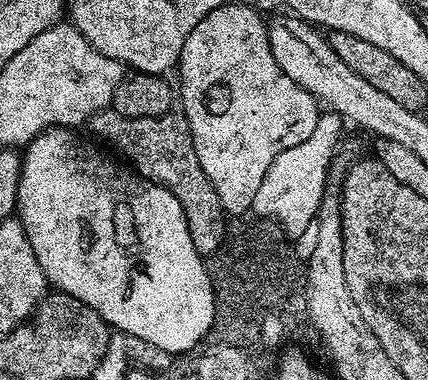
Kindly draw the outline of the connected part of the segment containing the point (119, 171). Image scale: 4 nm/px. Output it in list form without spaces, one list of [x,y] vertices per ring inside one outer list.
[[[48,127],[38,137],[34,137],[23,148],[20,161],[20,180],[18,181],[18,201],[16,202],[16,215],[20,224],[24,226],[26,237],[34,249],[34,257],[38,257],[38,265],[42,265],[42,273],[48,278],[49,284],[57,292],[78,297],[82,305],[90,305],[98,317],[106,320],[109,328],[123,333],[125,336],[133,335],[144,343],[164,351],[168,355],[181,355],[189,351],[197,339],[201,339],[212,319],[212,294],[210,294],[210,277],[204,268],[206,259],[198,253],[194,241],[190,241],[190,234],[186,223],[186,213],[182,213],[182,205],[178,205],[178,197],[170,193],[167,188],[161,187],[143,176],[137,174],[131,166],[123,162],[115,163],[107,159],[100,151],[95,151],[84,139],[76,136],[75,130],[67,127]]]

